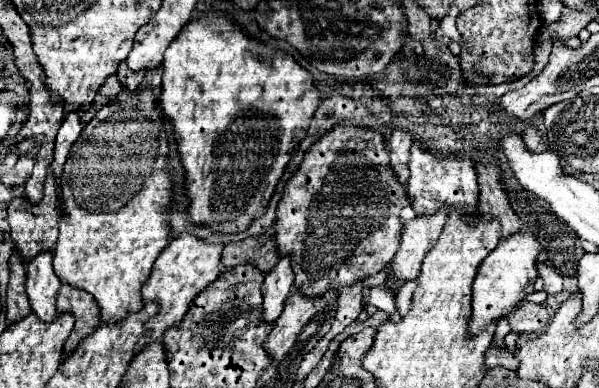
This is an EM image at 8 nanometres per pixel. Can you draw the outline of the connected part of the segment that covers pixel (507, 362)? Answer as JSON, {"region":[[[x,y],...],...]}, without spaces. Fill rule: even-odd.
{"region":[[[492,341],[488,353],[486,353],[486,365],[488,367],[496,367],[502,365],[506,369],[512,369],[514,363],[514,353],[508,347],[500,347],[496,341]]]}

